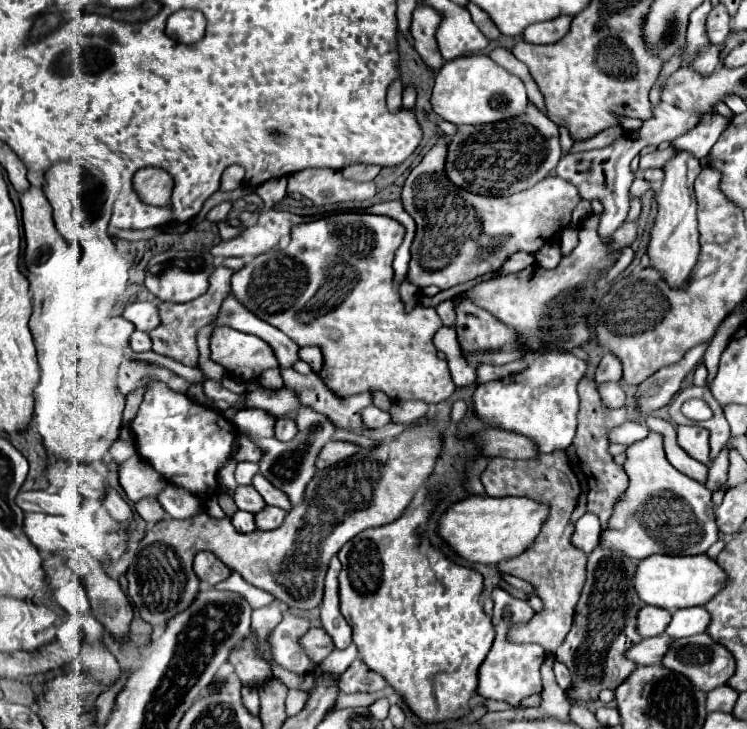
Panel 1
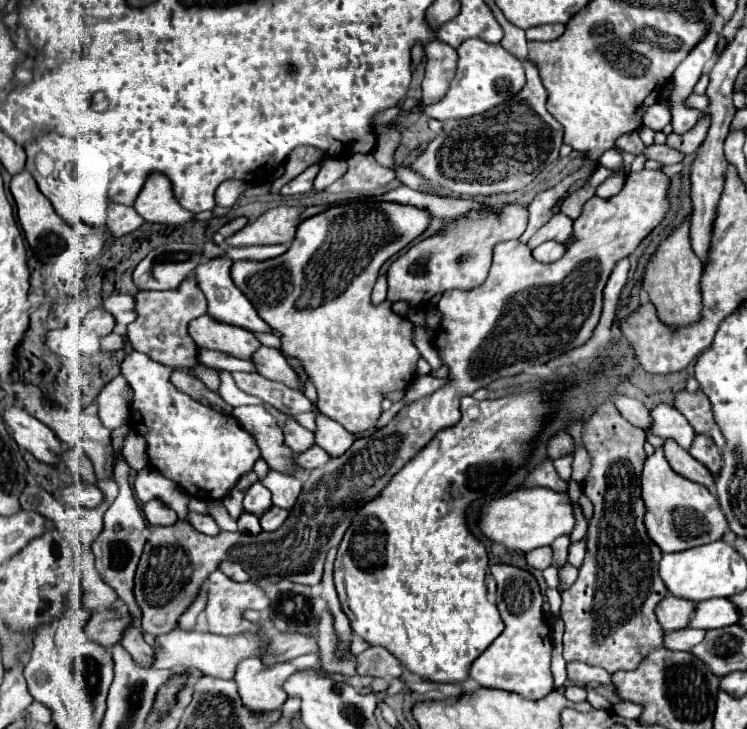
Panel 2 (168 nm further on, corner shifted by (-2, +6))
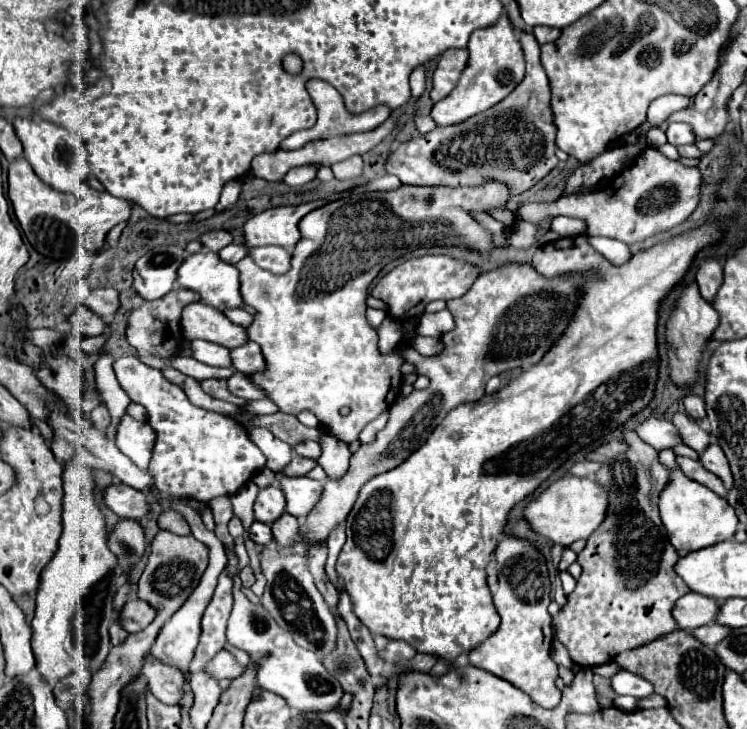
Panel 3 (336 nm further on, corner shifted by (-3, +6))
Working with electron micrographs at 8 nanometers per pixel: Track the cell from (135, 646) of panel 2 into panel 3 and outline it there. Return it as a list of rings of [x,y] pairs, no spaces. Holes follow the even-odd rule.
[[[148,654],[146,668],[142,672],[148,678],[148,688],[154,692],[154,696],[164,704],[180,704],[184,696],[184,676],[176,668],[166,668],[166,664],[158,664],[158,660],[152,660]]]

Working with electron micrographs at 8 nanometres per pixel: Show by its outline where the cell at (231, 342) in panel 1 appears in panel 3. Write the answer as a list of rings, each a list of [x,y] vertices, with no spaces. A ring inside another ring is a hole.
[[[202,302],[184,306],[180,326],[188,340],[202,338],[224,348],[236,348],[246,342],[246,330],[242,326],[232,324],[220,310],[214,310]]]

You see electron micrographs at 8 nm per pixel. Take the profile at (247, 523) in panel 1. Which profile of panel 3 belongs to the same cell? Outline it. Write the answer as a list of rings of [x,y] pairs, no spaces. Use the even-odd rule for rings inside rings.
[[[254,522],[252,524],[252,528],[250,528],[250,536],[252,536],[252,540],[256,542],[256,544],[260,544],[260,546],[266,546],[266,544],[270,544],[272,542],[272,530],[270,530],[270,526],[268,524],[262,524],[262,522]]]

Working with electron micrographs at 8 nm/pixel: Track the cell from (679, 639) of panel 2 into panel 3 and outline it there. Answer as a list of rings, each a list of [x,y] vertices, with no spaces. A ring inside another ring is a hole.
[[[706,624],[702,628],[696,628],[694,630],[694,636],[698,636],[698,640],[702,640],[706,646],[714,648],[716,644],[720,644],[726,636],[730,636],[730,628],[728,626],[722,626],[722,624]]]

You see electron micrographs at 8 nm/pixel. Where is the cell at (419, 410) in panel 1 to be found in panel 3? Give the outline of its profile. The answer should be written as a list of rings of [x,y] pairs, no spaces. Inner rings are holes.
[[[326,432],[326,444],[320,446],[322,446],[322,456],[318,458],[318,464],[326,470],[328,478],[338,478],[342,470],[348,470],[348,464],[336,464],[336,460],[346,462],[350,458],[348,444],[342,444],[342,440],[334,440],[334,436]]]

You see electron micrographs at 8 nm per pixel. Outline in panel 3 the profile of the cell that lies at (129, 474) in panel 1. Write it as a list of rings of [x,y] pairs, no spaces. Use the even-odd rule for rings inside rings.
[[[160,496],[158,502],[160,502],[166,510],[182,512],[182,516],[186,516],[186,520],[188,520],[188,524],[190,524],[190,528],[192,528],[192,536],[210,548],[210,564],[208,564],[208,568],[206,568],[206,572],[204,572],[200,584],[198,584],[196,590],[190,594],[190,598],[182,604],[182,608],[162,626],[162,630],[160,630],[160,634],[158,634],[156,642],[154,642],[154,646],[152,646],[152,650],[150,650],[150,654],[152,654],[156,660],[160,660],[162,664],[174,666],[174,668],[178,668],[178,670],[184,672],[184,670],[188,670],[188,666],[190,666],[190,662],[192,662],[192,658],[194,658],[194,650],[196,650],[198,640],[200,640],[200,620],[202,620],[202,614],[204,614],[206,606],[208,606],[210,600],[212,600],[212,594],[214,594],[214,588],[216,588],[216,580],[218,580],[220,572],[226,568],[228,558],[226,558],[226,552],[224,552],[222,542],[216,538],[214,532],[208,532],[208,530],[206,530],[206,526],[202,524],[202,518],[200,518],[190,506],[186,506],[182,500],[172,502],[168,496]]]

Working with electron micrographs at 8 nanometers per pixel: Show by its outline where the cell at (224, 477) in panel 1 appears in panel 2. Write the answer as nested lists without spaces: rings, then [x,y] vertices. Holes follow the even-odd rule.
[[[231,488],[231,492],[223,498],[223,504],[229,510],[229,514],[233,518],[237,518],[243,512],[243,506],[241,506],[243,504],[243,492],[239,488]]]

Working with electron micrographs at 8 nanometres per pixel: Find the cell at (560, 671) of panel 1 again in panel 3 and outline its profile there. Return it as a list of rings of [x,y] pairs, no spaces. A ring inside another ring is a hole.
[[[626,670],[612,676],[610,682],[612,682],[612,688],[616,690],[616,694],[632,694],[632,696],[642,696],[642,698],[654,694],[654,686],[650,682],[646,682],[644,678],[636,676],[636,674],[630,674]]]

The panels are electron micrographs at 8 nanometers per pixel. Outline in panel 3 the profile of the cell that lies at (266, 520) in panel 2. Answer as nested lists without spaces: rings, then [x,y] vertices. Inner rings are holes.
[[[284,514],[272,524],[272,534],[274,540],[280,548],[292,548],[298,538],[298,518]]]

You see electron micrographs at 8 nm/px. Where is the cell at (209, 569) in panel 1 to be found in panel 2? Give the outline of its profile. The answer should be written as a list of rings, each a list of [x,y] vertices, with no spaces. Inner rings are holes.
[[[221,562],[219,564],[219,570],[221,572],[225,572],[229,578],[233,578],[233,580],[237,580],[237,582],[245,582],[245,580],[249,580],[249,574],[237,564],[237,562]]]

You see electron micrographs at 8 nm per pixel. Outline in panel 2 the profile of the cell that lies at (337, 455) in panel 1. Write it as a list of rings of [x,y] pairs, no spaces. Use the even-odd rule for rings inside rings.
[[[313,444],[309,450],[305,450],[305,452],[299,454],[299,464],[305,470],[319,468],[321,464],[327,464],[327,462],[329,462],[329,454],[321,446],[317,446],[317,444]]]

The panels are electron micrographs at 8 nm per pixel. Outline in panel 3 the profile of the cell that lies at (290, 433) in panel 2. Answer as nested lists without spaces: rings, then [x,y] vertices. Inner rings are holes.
[[[298,444],[298,446],[294,446],[294,450],[296,450],[300,456],[312,458],[312,460],[318,460],[320,454],[322,454],[320,444]]]

